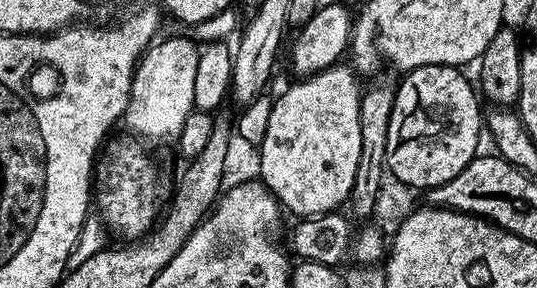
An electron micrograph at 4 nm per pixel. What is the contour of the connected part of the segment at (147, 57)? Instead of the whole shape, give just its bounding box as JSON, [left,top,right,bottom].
[124,36,199,143]

